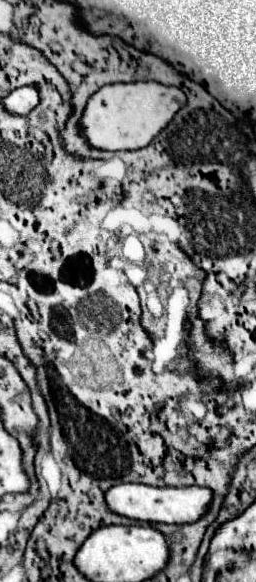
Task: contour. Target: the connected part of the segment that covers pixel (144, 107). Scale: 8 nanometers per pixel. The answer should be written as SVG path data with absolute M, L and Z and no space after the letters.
M157 82L109 84L99 88L85 104L79 128L87 144L99 150L137 150L147 146L185 104L185 94L175 86Z

